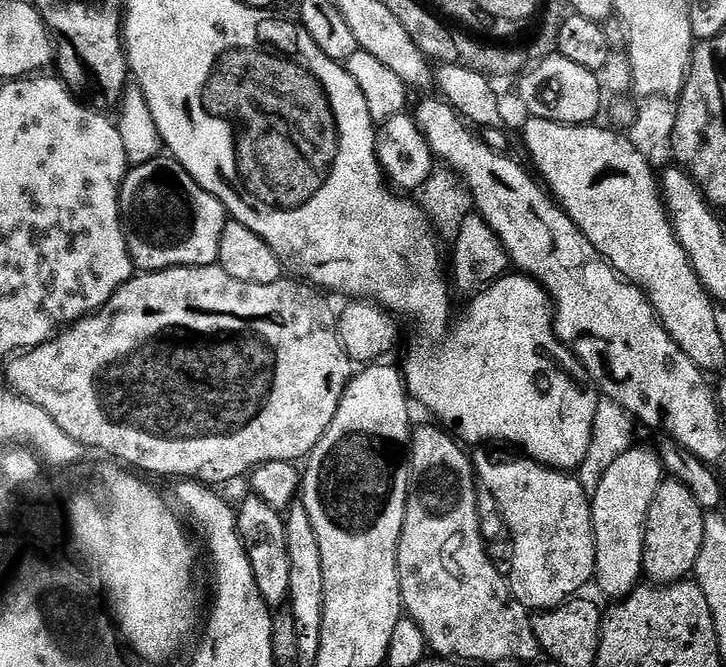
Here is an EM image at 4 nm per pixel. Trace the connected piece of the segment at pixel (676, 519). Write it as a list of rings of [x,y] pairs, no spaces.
[[[665,479],[648,511],[644,523],[644,570],[653,585],[667,586],[693,575],[702,550],[705,509],[694,493],[677,480]]]

